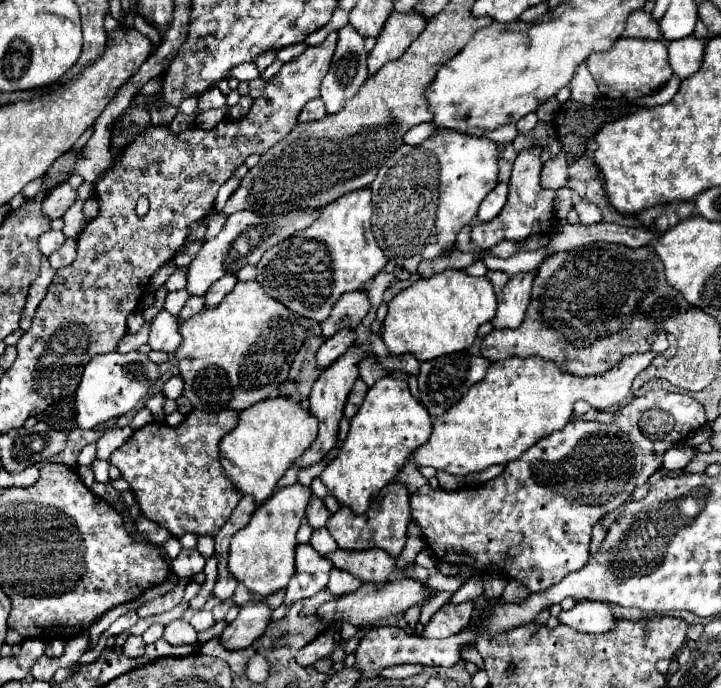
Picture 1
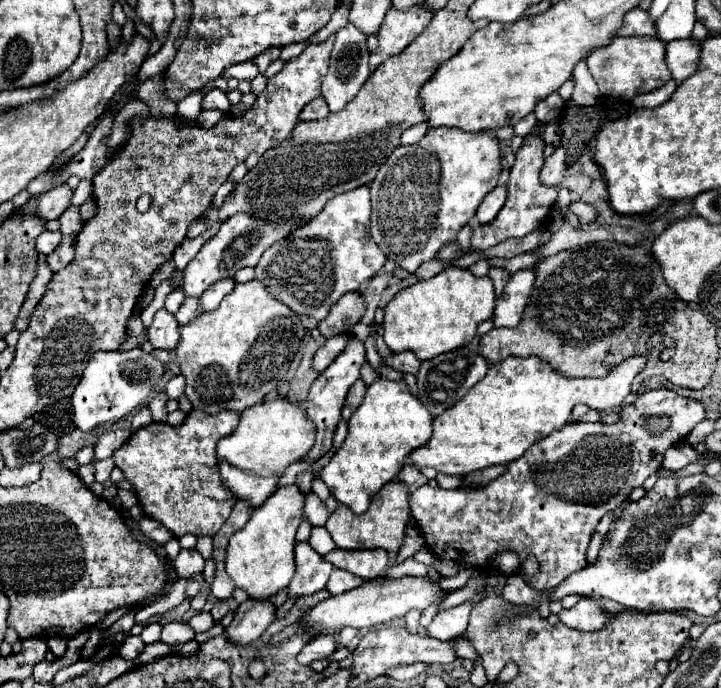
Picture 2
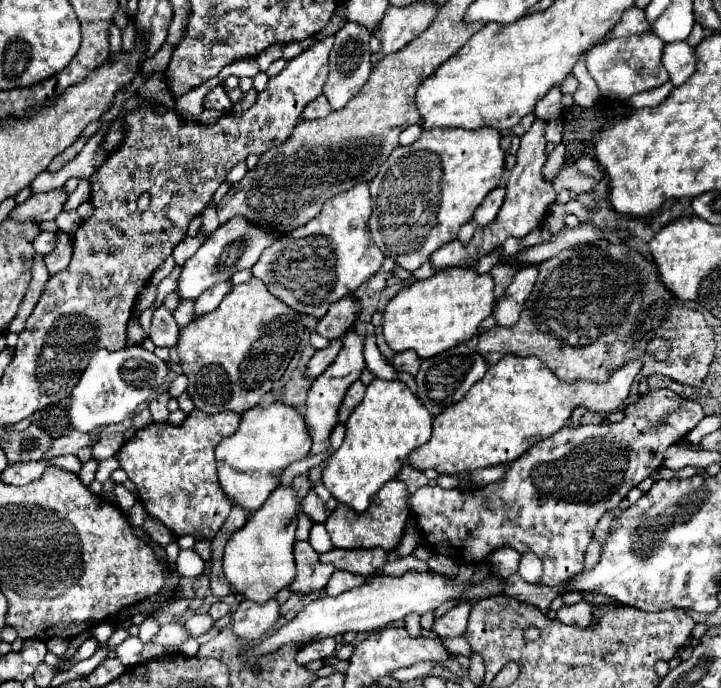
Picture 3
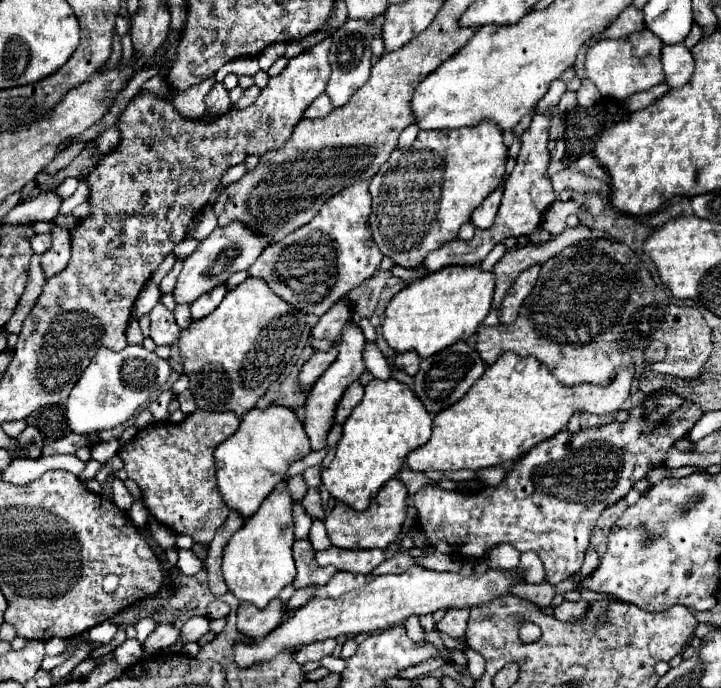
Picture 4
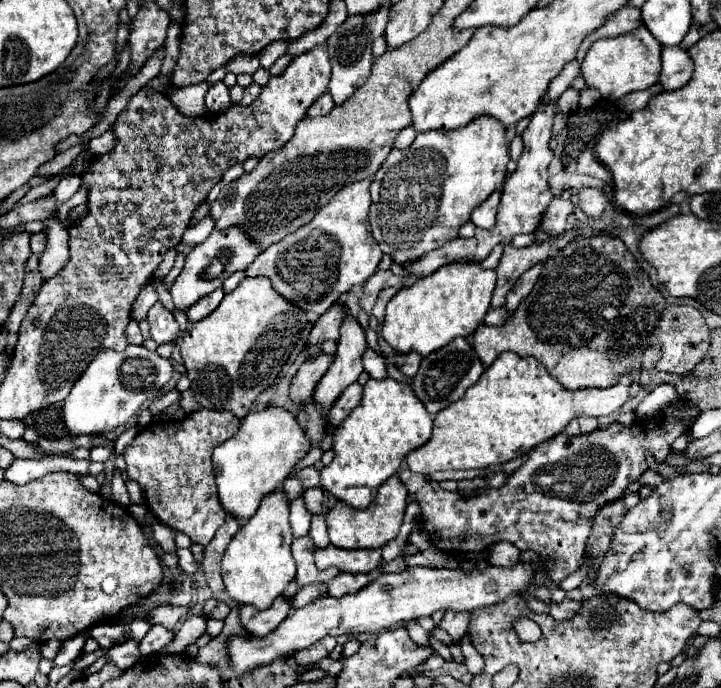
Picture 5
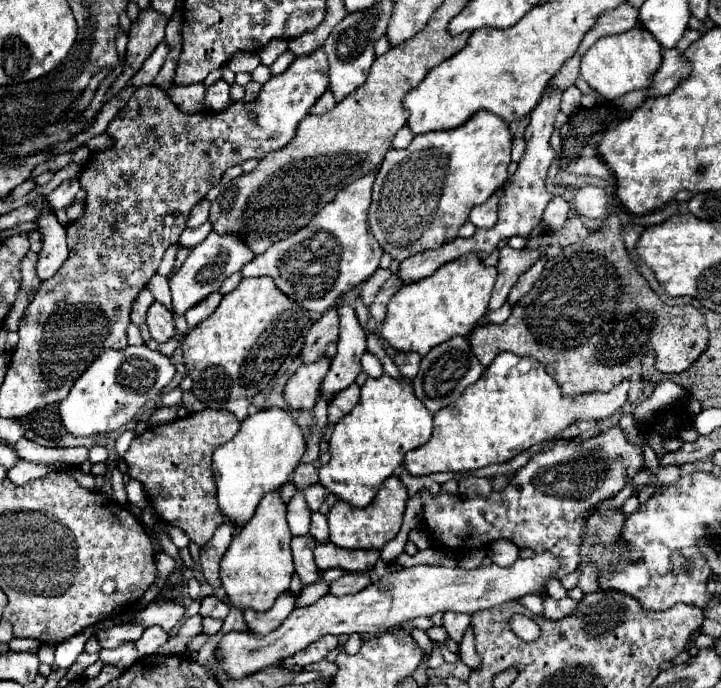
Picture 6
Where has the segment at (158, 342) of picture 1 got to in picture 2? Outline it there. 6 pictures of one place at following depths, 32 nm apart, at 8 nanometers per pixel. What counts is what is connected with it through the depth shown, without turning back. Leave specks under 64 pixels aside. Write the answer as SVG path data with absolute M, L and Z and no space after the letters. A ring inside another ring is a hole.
M166 308L156 312L152 326L148 328L148 340L152 342L154 348L166 348L166 350L176 348L176 344L180 340L178 322Z

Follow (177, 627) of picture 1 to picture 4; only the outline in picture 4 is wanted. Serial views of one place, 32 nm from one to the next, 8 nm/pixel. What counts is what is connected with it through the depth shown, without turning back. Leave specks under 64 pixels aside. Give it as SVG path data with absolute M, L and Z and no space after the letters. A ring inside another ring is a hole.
M166 624L156 626L154 632L144 642L144 652L152 654L152 652L158 652L158 650L164 650L164 648L172 646L178 640L178 634L180 632L174 626L166 626Z

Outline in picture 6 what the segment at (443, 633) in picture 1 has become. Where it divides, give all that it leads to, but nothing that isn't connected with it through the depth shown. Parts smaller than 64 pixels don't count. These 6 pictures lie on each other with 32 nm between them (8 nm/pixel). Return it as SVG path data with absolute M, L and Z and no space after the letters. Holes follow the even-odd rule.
M446 612L442 626L446 628L448 636L450 636L454 642L460 642L462 636L464 636L464 632L466 632L466 628L470 626L470 616L460 616L460 614L456 614L456 612Z

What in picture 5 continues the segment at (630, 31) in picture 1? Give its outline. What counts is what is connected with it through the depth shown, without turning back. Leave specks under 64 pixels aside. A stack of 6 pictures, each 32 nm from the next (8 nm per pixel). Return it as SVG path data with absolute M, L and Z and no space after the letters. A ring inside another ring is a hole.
M626 4L620 8L620 12L616 10L614 14L610 14L600 28L596 28L594 32L590 32L590 36L580 44L578 48L578 60L582 62L586 50L592 46L592 42L600 40L600 38L610 38L610 36L620 36L620 34L628 34L630 30L636 30L642 26L642 20L640 20L640 10Z

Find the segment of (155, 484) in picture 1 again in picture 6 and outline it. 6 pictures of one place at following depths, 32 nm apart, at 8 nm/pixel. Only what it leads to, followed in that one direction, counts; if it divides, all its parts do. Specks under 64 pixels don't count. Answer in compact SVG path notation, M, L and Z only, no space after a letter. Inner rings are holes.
M206 408L206 410L188 414L186 418L178 418L168 424L148 426L144 434L140 434L132 440L132 444L124 456L124 460L130 468L130 476L144 486L144 490L152 502L152 508L156 510L160 520L184 530L190 536L190 540L196 542L198 546L204 546L212 538L214 530L220 524L224 524L224 516L220 516L220 510L216 508L216 484L214 484L210 458L212 458L212 452L216 446L220 446L236 436L238 428L240 428L240 422L232 412Z

